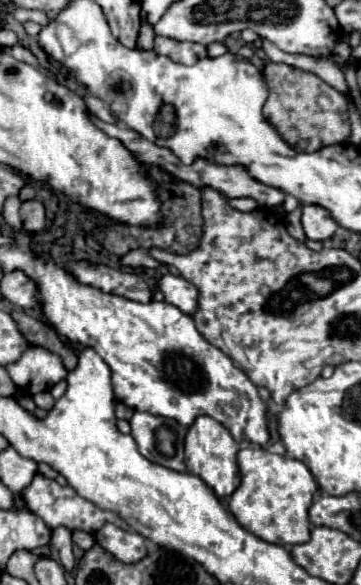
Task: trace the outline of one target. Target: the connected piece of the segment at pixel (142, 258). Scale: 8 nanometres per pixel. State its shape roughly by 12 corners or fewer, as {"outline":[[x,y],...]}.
{"outline":[[145,248],[131,250],[121,258],[123,266],[165,266],[171,274],[179,274],[175,266],[159,262]]}

